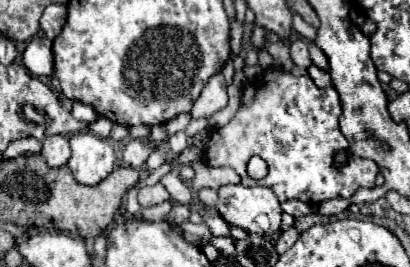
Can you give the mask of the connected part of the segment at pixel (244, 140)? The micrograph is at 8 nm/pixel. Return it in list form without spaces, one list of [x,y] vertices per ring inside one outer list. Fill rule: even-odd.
[[[268,70],[244,88],[240,108],[238,108],[236,116],[232,118],[232,122],[228,122],[222,128],[212,130],[208,148],[204,152],[204,162],[212,168],[228,166],[228,168],[236,170],[242,178],[242,186],[266,186],[278,196],[280,202],[296,198],[296,200],[302,200],[310,206],[316,206],[316,204],[330,200],[330,198],[352,198],[358,188],[374,188],[376,186],[374,180],[378,174],[378,166],[372,160],[362,160],[358,156],[350,156],[346,166],[342,166],[340,170],[332,168],[332,156],[338,150],[348,150],[348,140],[344,140],[344,134],[338,128],[340,112],[342,112],[342,108],[340,108],[338,92],[332,86],[318,88],[308,74],[296,78],[290,72]],[[252,156],[260,156],[268,164],[266,178],[254,180],[248,176],[246,164]]]

